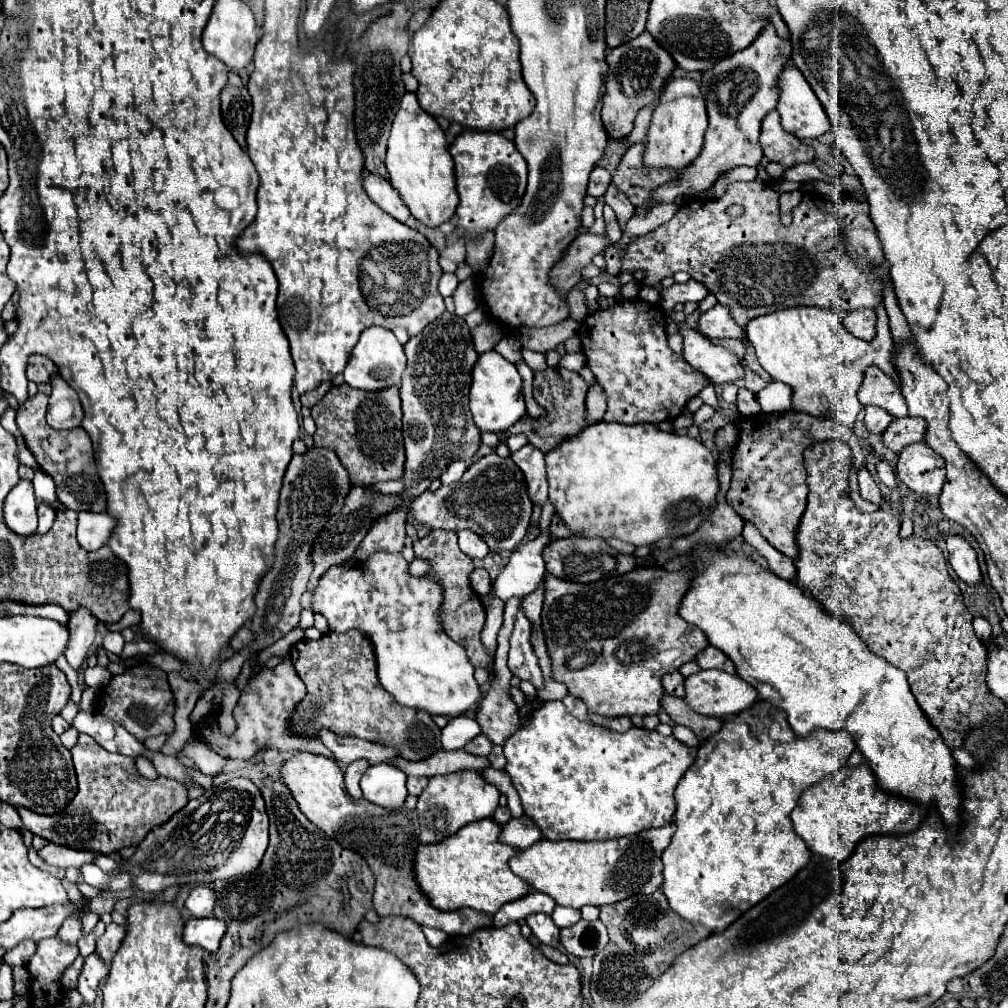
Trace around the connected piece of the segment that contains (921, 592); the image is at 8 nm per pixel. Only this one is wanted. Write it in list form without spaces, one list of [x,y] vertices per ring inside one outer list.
[[[840,441],[816,443],[804,451],[808,471],[808,507],[798,529],[800,555],[796,561],[798,581],[810,589],[834,617],[846,621],[868,649],[884,657],[890,665],[906,671],[912,695],[926,713],[928,721],[940,731],[950,749],[960,749],[966,735],[986,723],[990,715],[1002,715],[1006,705],[994,697],[986,684],[986,645],[974,635],[972,615],[962,601],[962,593],[948,573],[944,553],[926,539],[900,539],[900,521],[886,513],[860,513],[848,497],[850,447]]]

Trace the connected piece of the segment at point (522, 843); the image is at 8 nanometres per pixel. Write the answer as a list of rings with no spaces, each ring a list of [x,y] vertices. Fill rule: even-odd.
[[[526,815],[518,819],[510,819],[510,823],[506,823],[500,833],[500,841],[506,845],[514,845],[516,849],[528,849],[540,839],[542,839],[542,831]]]

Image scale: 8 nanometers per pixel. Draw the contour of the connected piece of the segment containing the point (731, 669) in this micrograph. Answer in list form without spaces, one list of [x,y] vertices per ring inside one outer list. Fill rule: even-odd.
[[[708,645],[702,653],[698,653],[696,663],[698,663],[702,669],[722,669],[722,671],[728,671],[728,673],[736,673],[736,667],[734,667],[734,663],[728,659],[728,655],[724,655],[724,653],[722,653],[720,649],[716,649],[714,645]]]

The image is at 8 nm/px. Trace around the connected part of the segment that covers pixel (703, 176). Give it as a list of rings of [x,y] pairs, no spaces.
[[[766,25],[764,31],[754,39],[744,51],[726,57],[714,69],[702,73],[702,93],[708,107],[708,129],[702,153],[684,169],[680,183],[662,185],[656,191],[656,203],[672,203],[678,195],[694,193],[712,187],[716,177],[722,171],[728,171],[738,165],[756,167],[762,159],[762,147],[758,141],[762,119],[776,109],[778,103],[778,77],[788,63],[790,43],[780,39],[772,25]]]

